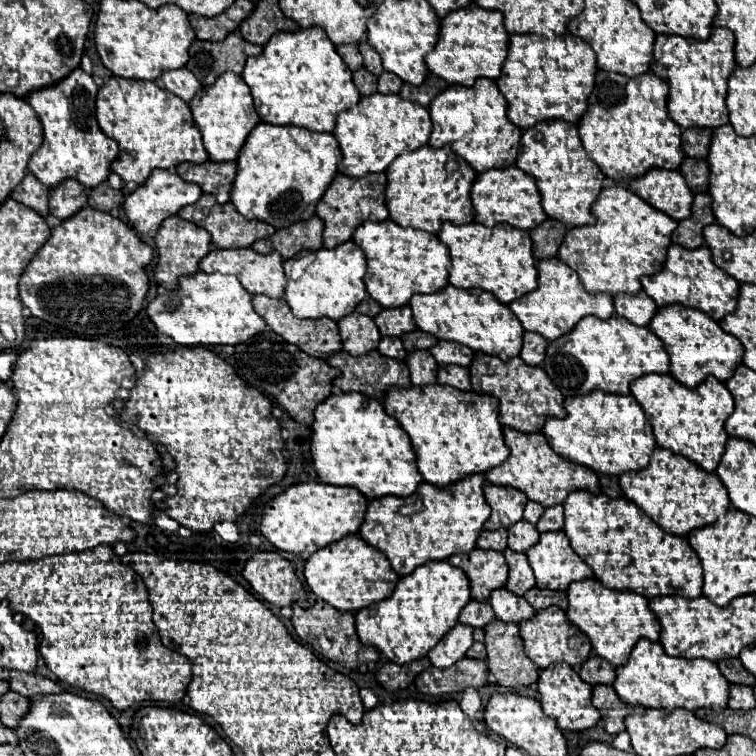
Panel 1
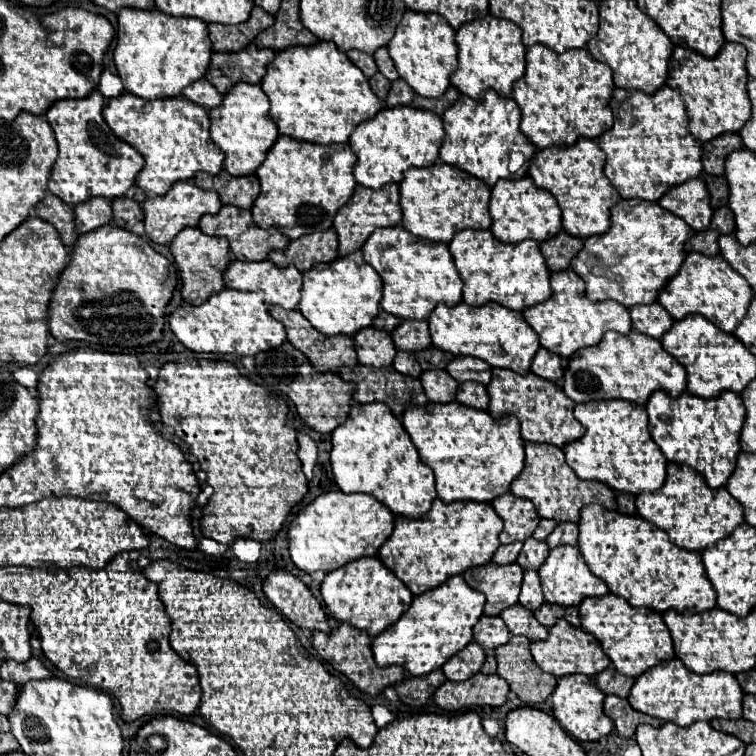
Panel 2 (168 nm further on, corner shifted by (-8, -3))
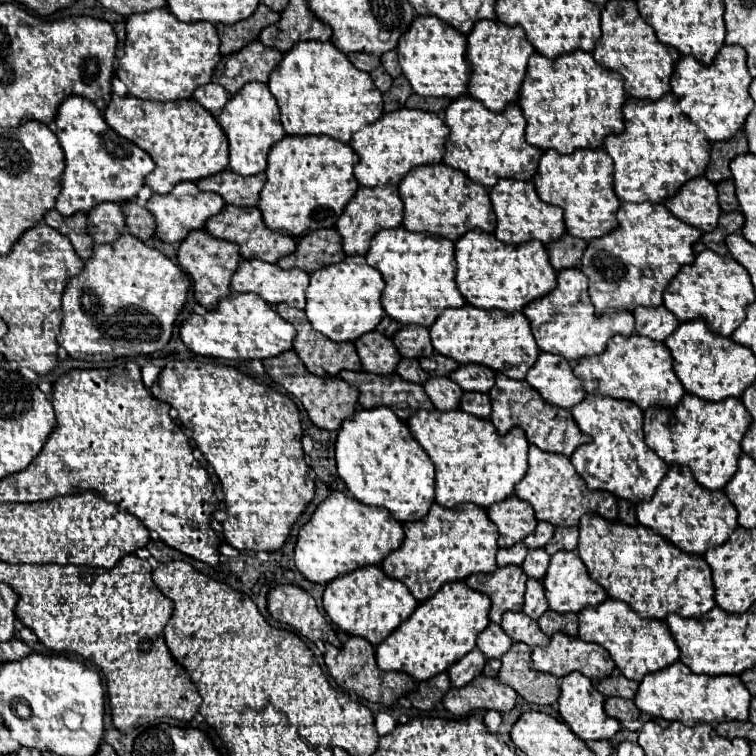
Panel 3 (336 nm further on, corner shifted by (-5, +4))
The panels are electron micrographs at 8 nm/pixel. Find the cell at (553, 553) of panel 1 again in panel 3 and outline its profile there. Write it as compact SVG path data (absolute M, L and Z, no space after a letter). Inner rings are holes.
M558 550L552 558L550 558L550 566L546 570L546 576L542 580L544 590L546 590L546 598L550 604L550 610L554 612L580 612L586 606L596 606L600 602L604 602L608 598L606 590L602 590L602 586L598 586L598 582L594 582L584 566L584 562L580 560L580 556L576 552L570 550Z

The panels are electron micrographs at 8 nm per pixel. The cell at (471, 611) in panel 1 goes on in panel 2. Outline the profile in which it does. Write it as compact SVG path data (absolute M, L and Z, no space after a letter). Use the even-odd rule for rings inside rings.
M481 617L481 623L477 623L475 629L475 641L487 649L487 651L495 651L497 647L509 643L511 633L505 629L505 623L499 617Z

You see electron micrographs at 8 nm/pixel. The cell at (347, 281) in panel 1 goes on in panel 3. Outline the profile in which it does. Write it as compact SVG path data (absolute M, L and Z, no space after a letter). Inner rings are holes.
M346 256L334 266L324 266L310 274L310 286L306 292L306 316L314 330L322 332L336 342L354 342L364 332L378 326L384 316L380 294L384 290L384 280L378 270L368 266L364 256Z

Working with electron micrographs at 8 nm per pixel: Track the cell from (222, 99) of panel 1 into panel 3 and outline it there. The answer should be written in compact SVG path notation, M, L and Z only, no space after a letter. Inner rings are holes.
M250 82L238 94L234 94L230 102L222 108L222 112L216 116L216 120L230 142L230 170L240 176L254 176L258 172L264 172L270 146L286 136L280 124L276 98L270 94L266 84L258 82Z

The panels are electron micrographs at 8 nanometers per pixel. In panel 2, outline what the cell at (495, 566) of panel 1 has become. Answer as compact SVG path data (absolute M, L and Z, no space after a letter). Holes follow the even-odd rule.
M489 563L477 569L467 569L463 579L471 589L477 589L487 597L485 615L495 617L503 609L519 601L523 569L517 563L513 565Z

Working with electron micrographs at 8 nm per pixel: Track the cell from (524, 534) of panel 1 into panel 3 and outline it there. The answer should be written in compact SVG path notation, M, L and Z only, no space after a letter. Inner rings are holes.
M528 550L524 562L522 562L522 570L530 576L530 578L544 578L546 574L546 568L548 568L548 562L550 562L550 556L546 554L546 550Z

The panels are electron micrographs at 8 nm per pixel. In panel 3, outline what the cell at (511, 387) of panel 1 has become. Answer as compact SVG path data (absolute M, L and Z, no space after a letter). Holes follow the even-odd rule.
M496 374L494 390L490 390L488 394L492 402L490 420L496 426L498 434L506 434L512 426L520 426L526 432L528 442L536 444L546 452L560 452L566 456L570 456L580 444L590 442L590 438L578 430L578 424L574 422L570 410L558 410L558 406L550 406L548 402L542 402L538 390L534 390L524 380L512 380L506 378L504 374Z

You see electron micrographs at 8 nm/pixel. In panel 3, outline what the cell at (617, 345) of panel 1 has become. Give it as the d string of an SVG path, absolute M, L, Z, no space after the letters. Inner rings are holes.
M616 334L602 354L580 358L574 364L574 376L578 376L588 394L630 400L642 410L654 404L674 408L684 396L684 386L674 374L670 350L666 350L666 344L642 338L638 334L632 334L630 338Z

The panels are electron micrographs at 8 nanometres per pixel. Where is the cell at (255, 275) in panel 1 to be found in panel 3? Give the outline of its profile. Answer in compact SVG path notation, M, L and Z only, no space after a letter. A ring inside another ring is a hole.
M242 260L232 276L234 292L254 292L268 304L286 302L292 308L304 308L308 274L302 270L282 270L262 260Z

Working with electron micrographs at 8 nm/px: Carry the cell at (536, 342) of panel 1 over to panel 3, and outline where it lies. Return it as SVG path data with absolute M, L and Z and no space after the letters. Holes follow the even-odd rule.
M540 352L526 374L526 382L536 388L546 402L560 408L572 408L586 398L580 380L572 374L570 362L556 354Z

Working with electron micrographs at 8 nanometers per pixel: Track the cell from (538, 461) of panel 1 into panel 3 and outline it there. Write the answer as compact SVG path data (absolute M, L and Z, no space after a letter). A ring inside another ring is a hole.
M530 446L528 472L518 482L516 496L532 504L538 520L546 520L554 526L578 526L580 516L588 512L596 512L608 520L614 520L618 516L616 498L610 492L598 490L596 496L592 496L584 478L578 476L568 458L562 458L562 454L546 454L538 450L538 446Z

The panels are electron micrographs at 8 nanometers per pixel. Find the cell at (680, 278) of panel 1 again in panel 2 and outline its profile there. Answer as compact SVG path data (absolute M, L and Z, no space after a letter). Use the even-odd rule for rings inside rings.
M689 253L677 275L659 293L659 303L671 313L673 319L699 313L725 333L733 333L737 329L739 321L747 313L751 299L753 291L749 289L745 277L737 275L735 269L729 269L729 263L721 255L705 257L701 253Z

